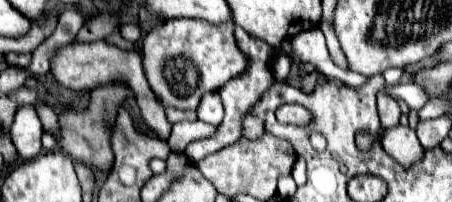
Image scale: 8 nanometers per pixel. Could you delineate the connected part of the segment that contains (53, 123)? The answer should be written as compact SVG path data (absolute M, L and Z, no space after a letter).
M39 104L37 114L39 114L39 120L41 120L45 130L53 130L53 132L59 130L57 128L57 114L55 114L55 110L49 104Z

